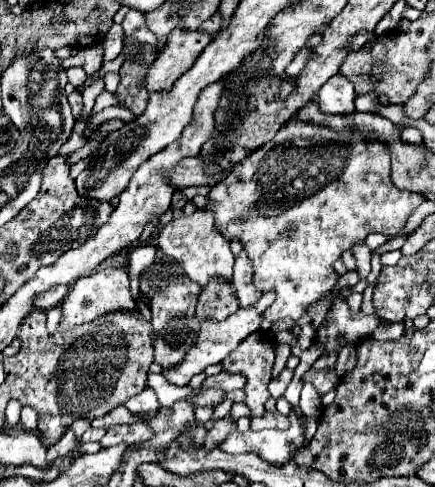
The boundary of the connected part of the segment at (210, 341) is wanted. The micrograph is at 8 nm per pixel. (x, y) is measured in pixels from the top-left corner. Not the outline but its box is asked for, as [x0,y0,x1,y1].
[163,290,275,386]

